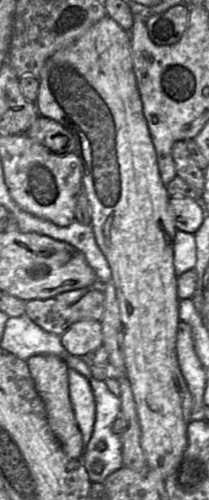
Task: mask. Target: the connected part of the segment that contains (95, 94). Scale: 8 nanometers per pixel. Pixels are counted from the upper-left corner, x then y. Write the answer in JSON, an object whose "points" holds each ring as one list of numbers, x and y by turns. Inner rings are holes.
{"points":[[108,16,103,17,74,43,60,49,50,56,44,63,38,75,38,82,39,89,35,105,39,114,42,117,46,117,60,123,74,135,77,142,75,153,79,154,83,161,84,172,82,176,82,190,87,196,90,207,90,225,92,226,96,242,109,264,111,270,111,281,116,290,120,318,123,325,123,354,126,375,129,379,136,403,141,427,141,447,144,451,148,467,158,471,161,477,165,479,179,463,187,447,187,427,189,422,192,420,193,398,181,373,176,353,177,328,180,319,179,299,177,296,178,277,174,268,173,246,177,228,174,225,173,218,169,210,170,195,166,189,166,185,163,184,161,180,157,166,156,152,143,114,142,102,133,71,129,31,122,29]]}

